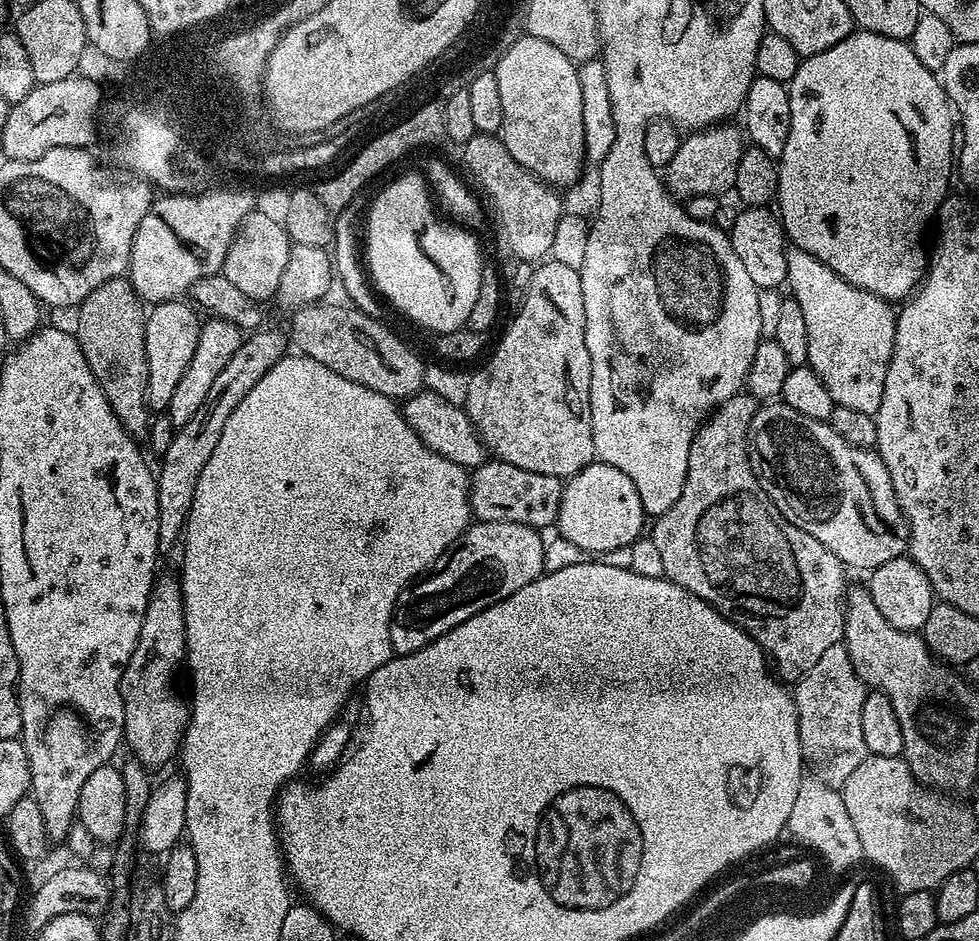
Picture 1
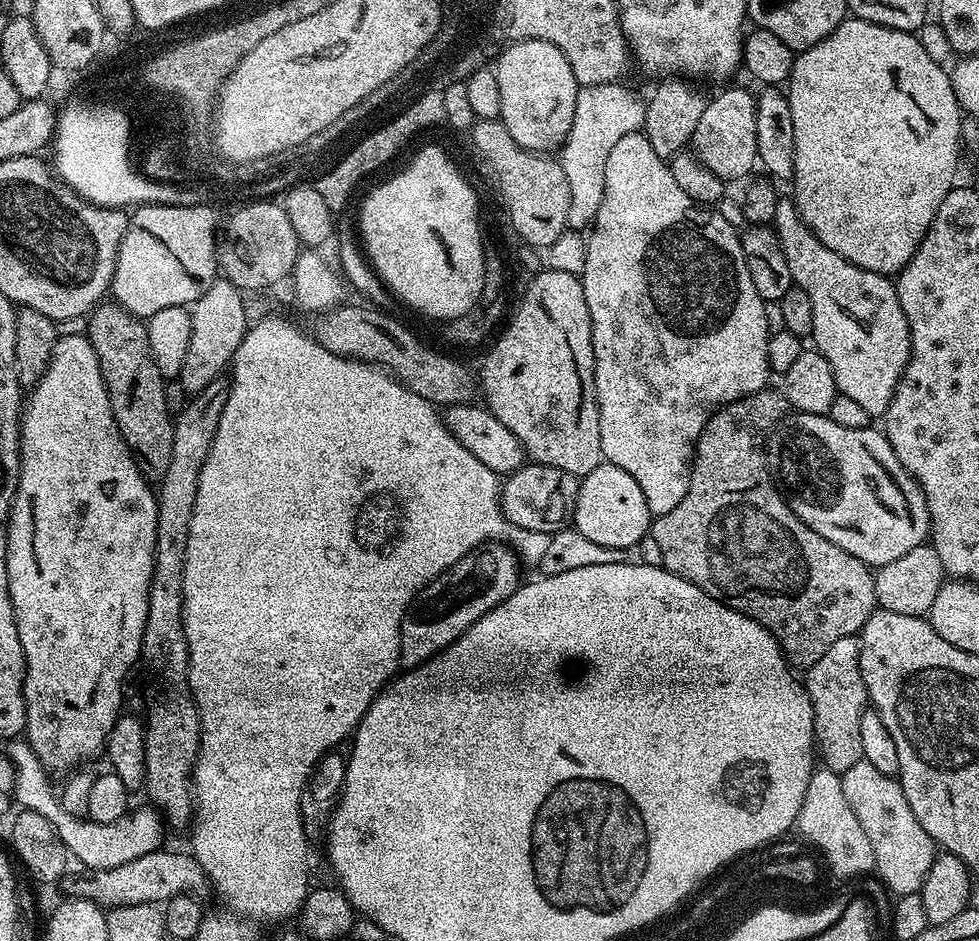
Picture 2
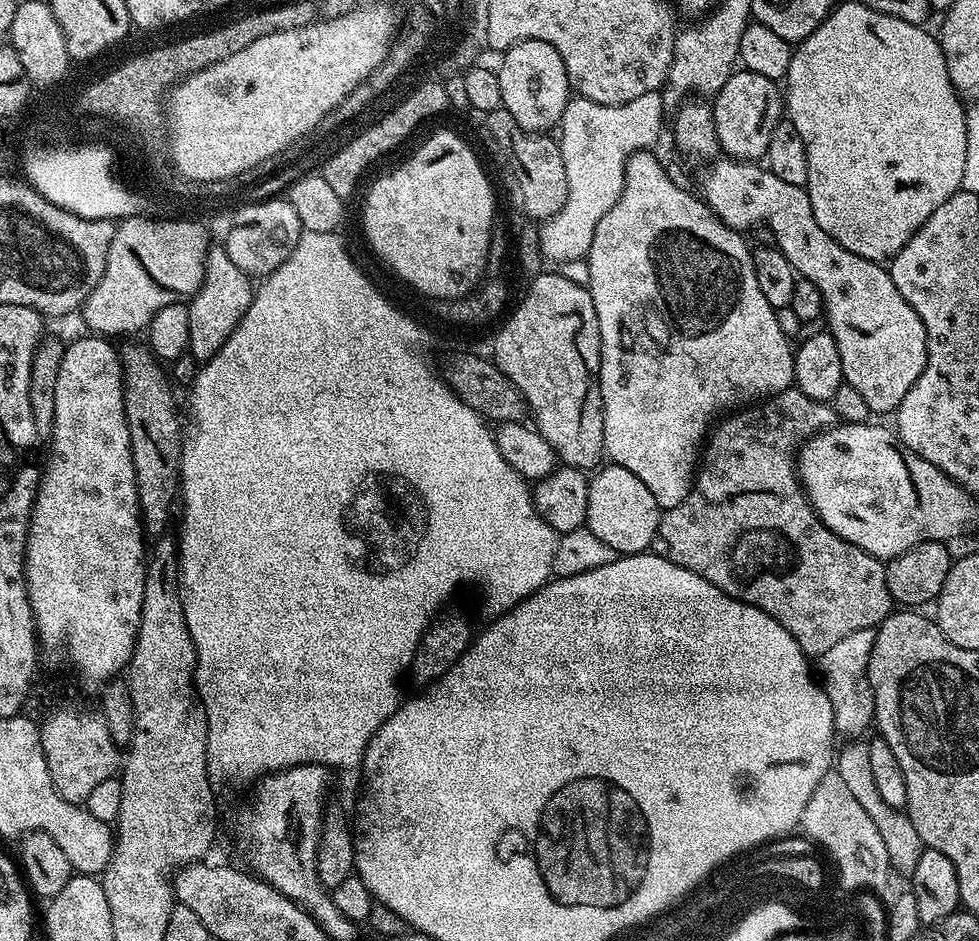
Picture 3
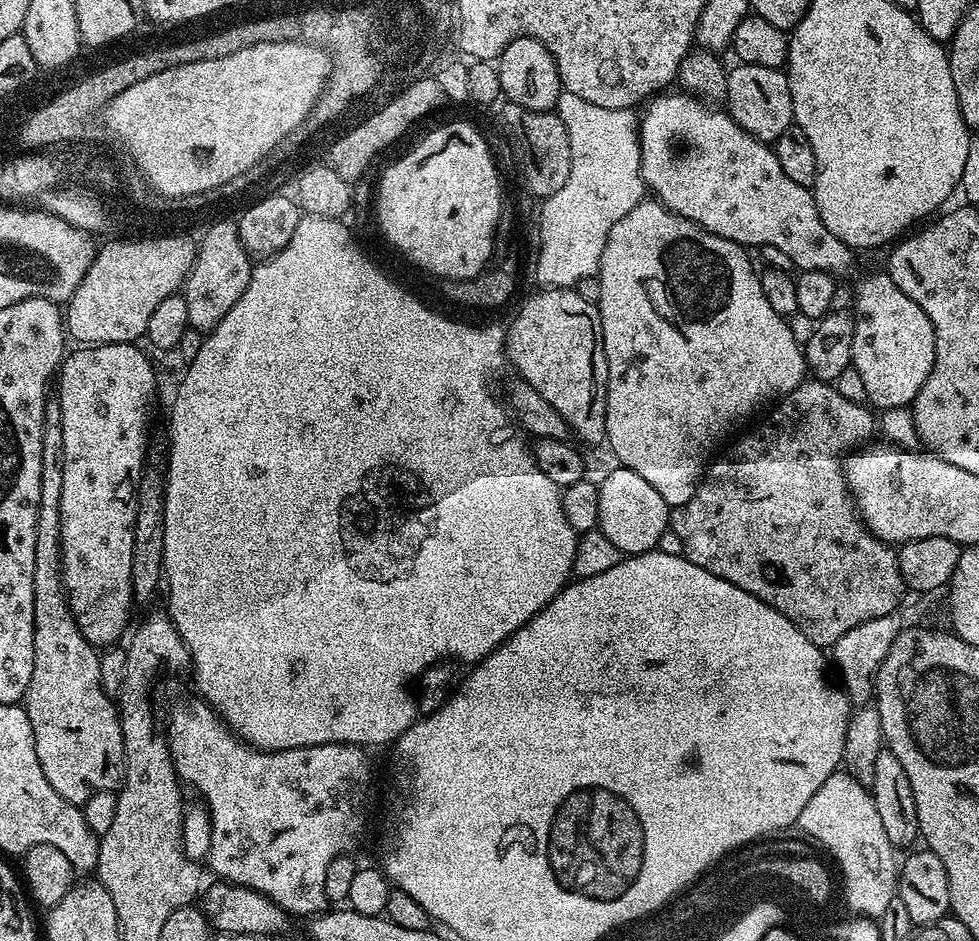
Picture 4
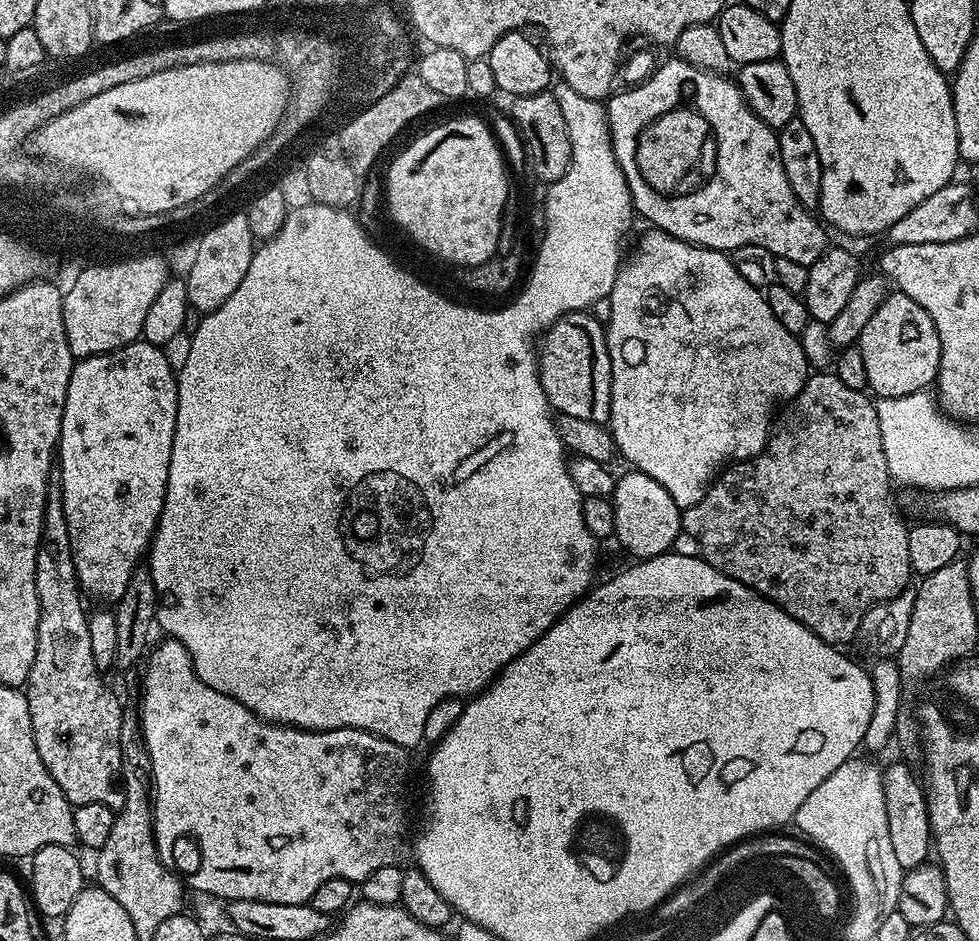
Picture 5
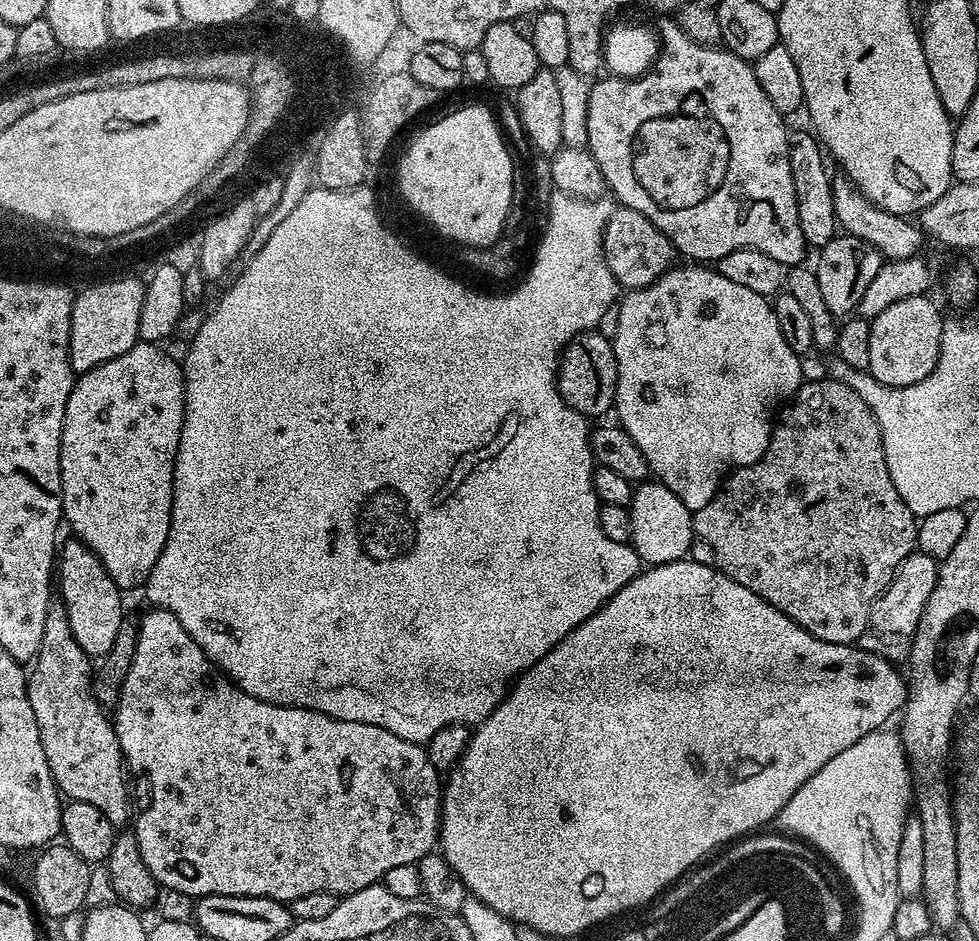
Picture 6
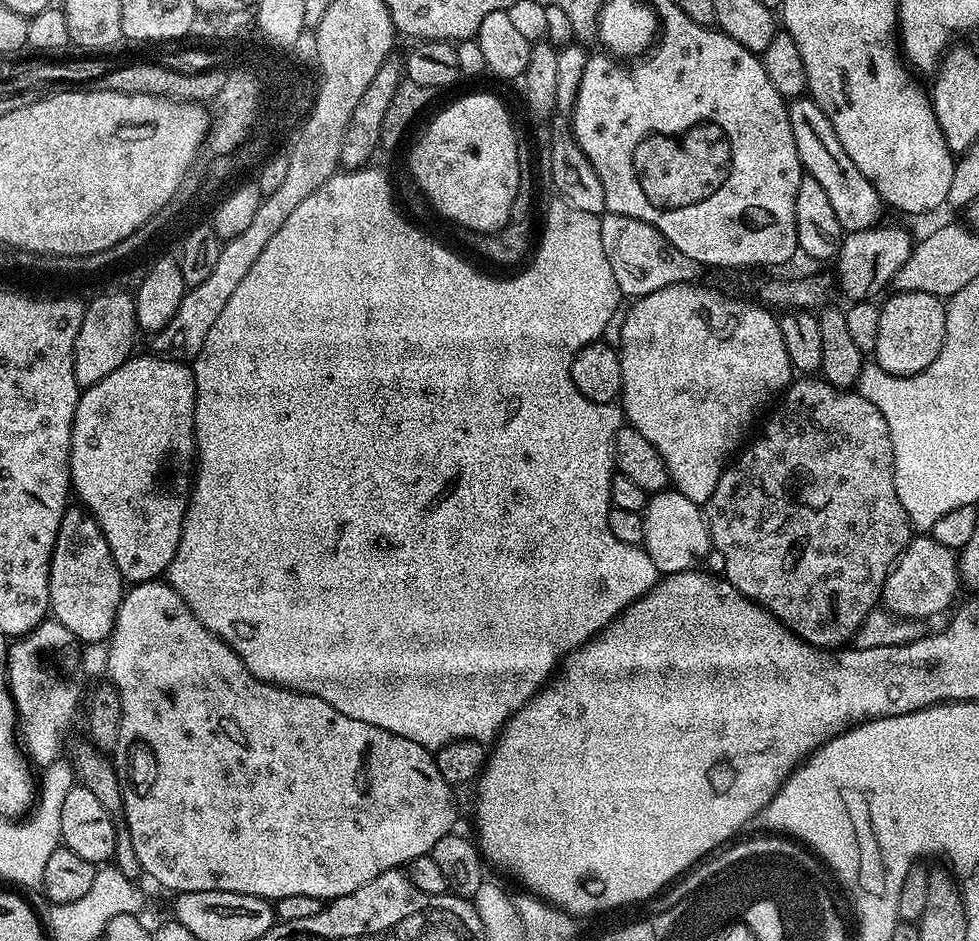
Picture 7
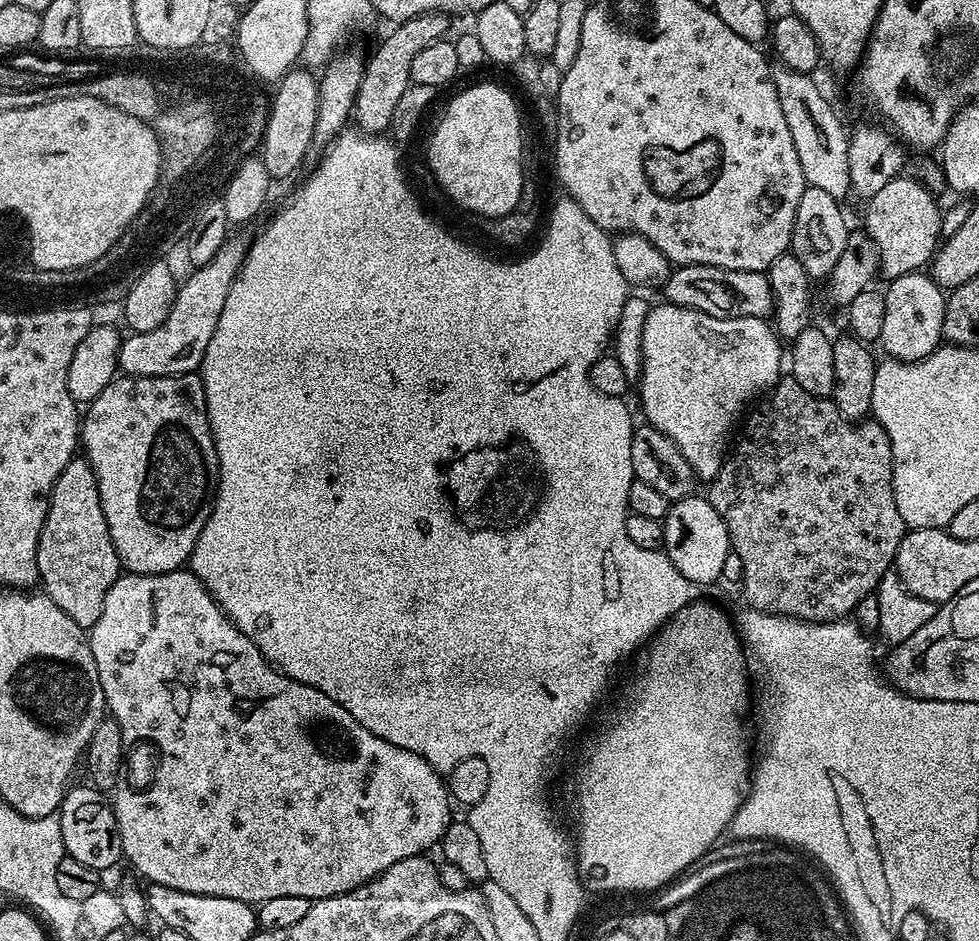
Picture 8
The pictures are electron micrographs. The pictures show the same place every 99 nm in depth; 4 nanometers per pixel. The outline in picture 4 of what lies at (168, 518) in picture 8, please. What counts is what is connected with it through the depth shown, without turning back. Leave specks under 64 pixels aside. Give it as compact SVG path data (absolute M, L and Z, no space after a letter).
M135 343L131 344L93 344L91 346L80 346L75 350L77 352L69 351L64 357L64 362L60 366L58 373L58 384L60 380L60 393L58 399L60 402L60 413L62 414L62 446L64 447L64 469L62 470L62 502L60 503L60 510L62 512L62 534L60 535L60 545L62 546L62 562L61 567L64 574L64 591L68 597L68 604L72 607L72 613L76 619L76 624L80 628L80 632L88 639L94 646L112 646L117 643L116 640L124 632L124 627L128 624L128 611L134 608L132 602L132 587L130 586L130 558L134 550L134 518L136 517L136 486L140 479L141 472L146 467L144 455L148 452L148 407L152 404L152 399L156 396L156 368L148 361L148 356L142 349L136 348Z

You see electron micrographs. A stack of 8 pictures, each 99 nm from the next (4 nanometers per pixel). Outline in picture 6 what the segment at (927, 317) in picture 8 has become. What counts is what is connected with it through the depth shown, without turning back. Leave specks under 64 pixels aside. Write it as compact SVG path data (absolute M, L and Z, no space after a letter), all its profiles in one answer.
M927 295L902 298L870 321L870 362L867 372L886 386L914 386L938 362L945 317Z

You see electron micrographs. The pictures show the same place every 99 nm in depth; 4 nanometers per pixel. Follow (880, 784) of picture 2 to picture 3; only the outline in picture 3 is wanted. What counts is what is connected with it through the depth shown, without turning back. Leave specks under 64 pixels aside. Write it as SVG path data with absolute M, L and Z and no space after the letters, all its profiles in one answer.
M848 742L845 744L848 745L844 749L841 747L835 757L834 770L840 775L842 782L846 782L847 788L854 793L854 798L862 805L862 810L866 810L866 814L870 814L874 826L878 826L878 834L882 834L882 842L886 846L889 865L895 871L897 868L904 874L911 874L914 866L918 866L918 858L922 851L918 830L914 830L910 818L901 809L891 808L886 806L886 802L882 802L882 794L878 794L878 786L874 786L874 773L870 771L870 754L867 743Z

